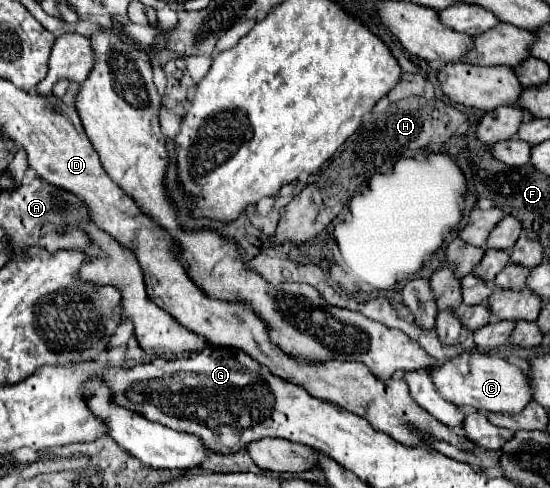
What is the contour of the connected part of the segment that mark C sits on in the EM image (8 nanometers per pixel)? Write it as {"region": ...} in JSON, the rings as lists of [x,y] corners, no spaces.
{"region":[[[471,350],[467,354],[461,354],[459,358],[447,360],[443,366],[437,366],[429,374],[439,394],[443,394],[447,402],[453,402],[457,406],[471,406],[479,412],[519,414],[531,402],[529,376],[497,354],[479,354]]]}

